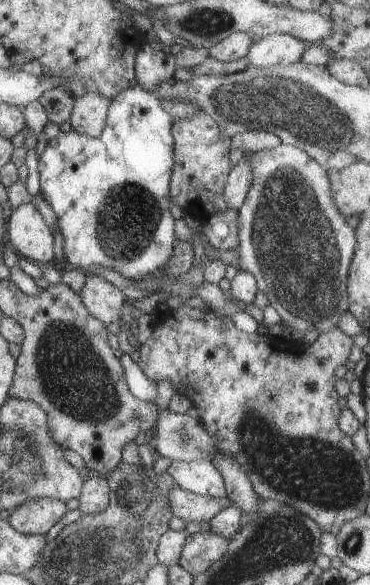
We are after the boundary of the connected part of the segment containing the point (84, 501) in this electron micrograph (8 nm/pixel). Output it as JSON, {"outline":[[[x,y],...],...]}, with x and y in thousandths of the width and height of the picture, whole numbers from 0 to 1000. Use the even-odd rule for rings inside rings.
{"outline":[[[243,810],[238,819],[224,822],[211,848],[214,874],[222,880],[257,880],[284,870],[297,858],[297,841],[289,834],[289,822],[281,814]]]}

